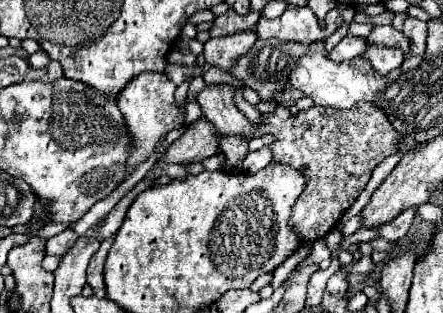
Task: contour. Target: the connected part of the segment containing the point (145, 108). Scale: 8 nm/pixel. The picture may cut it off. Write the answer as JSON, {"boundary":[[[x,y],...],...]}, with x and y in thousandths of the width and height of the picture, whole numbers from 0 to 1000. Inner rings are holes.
{"boundary":[[[316,233],[298,259],[289,259],[289,272],[266,297],[262,310],[266,342],[280,361],[284,399],[302,438],[302,482],[298,482],[298,514],[289,514],[289,553],[298,553],[302,534],[348,482],[366,431],[415,393],[415,361],[402,355],[393,329],[393,284],[397,272],[379,259],[370,233]]]}

